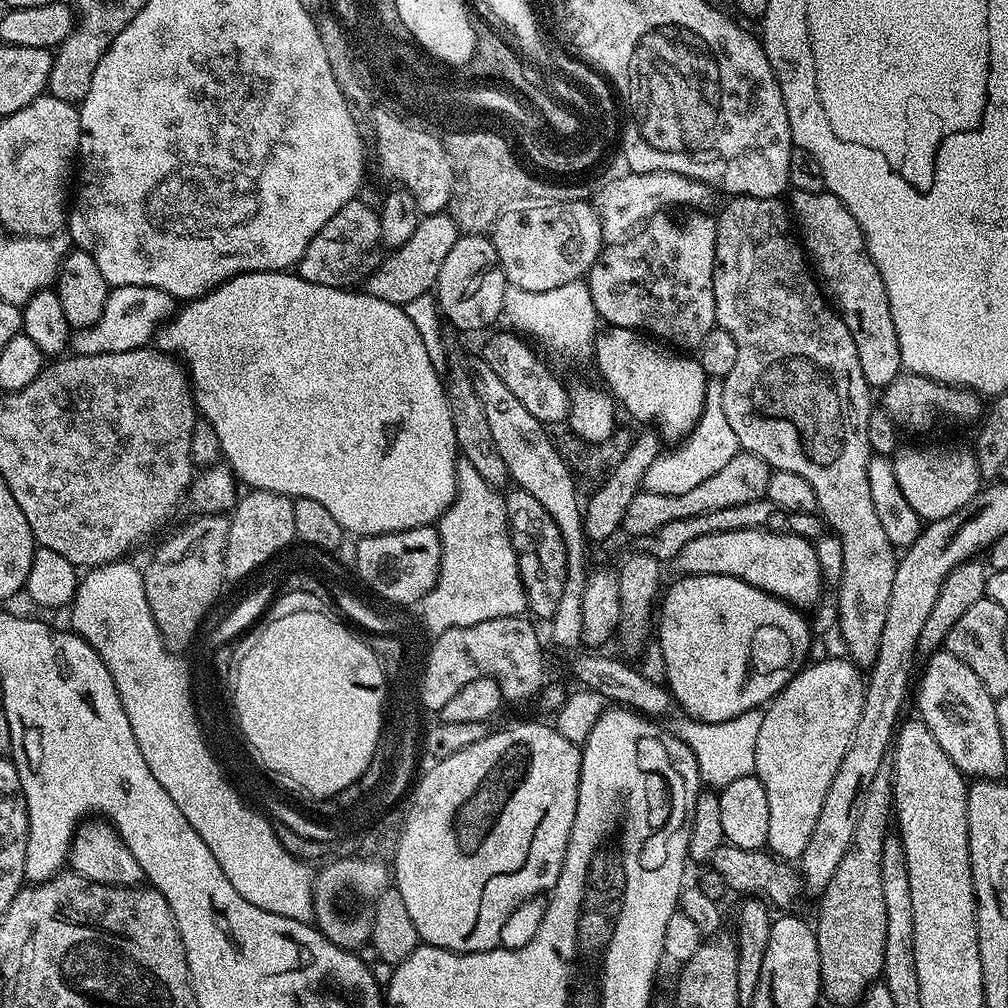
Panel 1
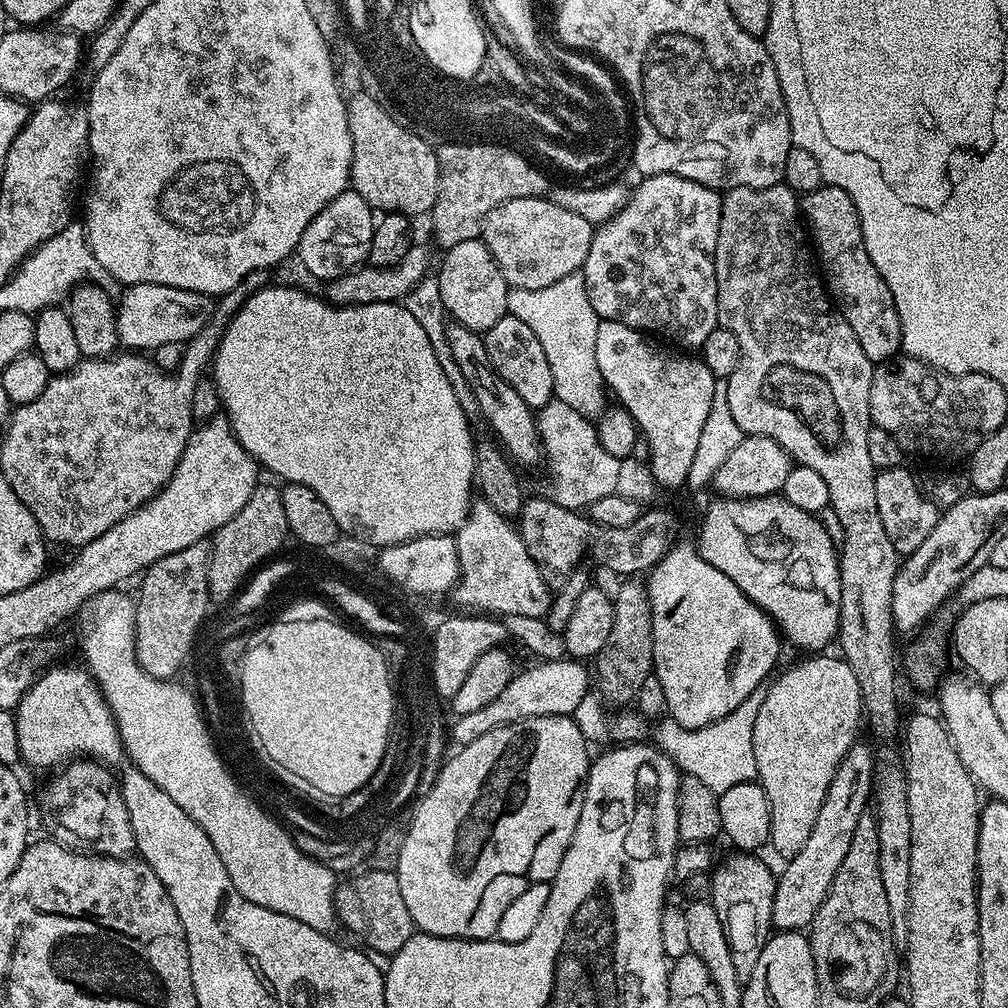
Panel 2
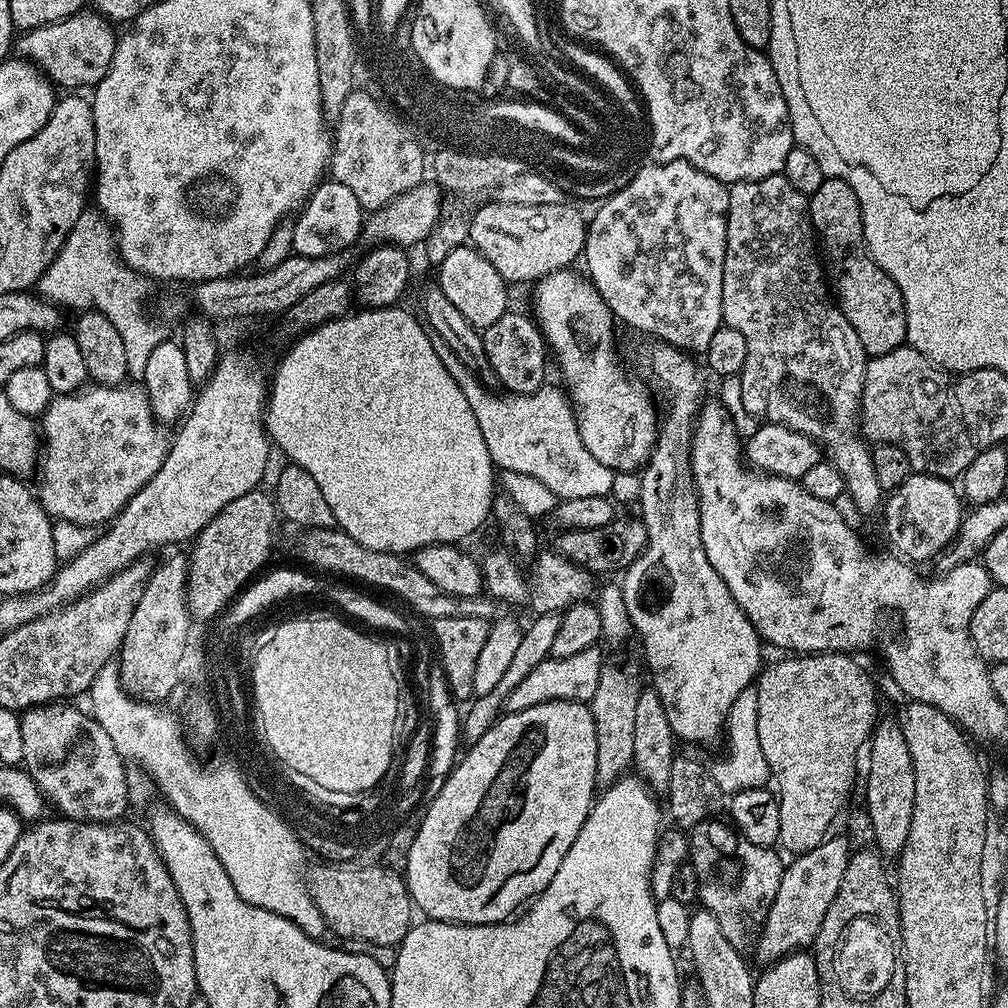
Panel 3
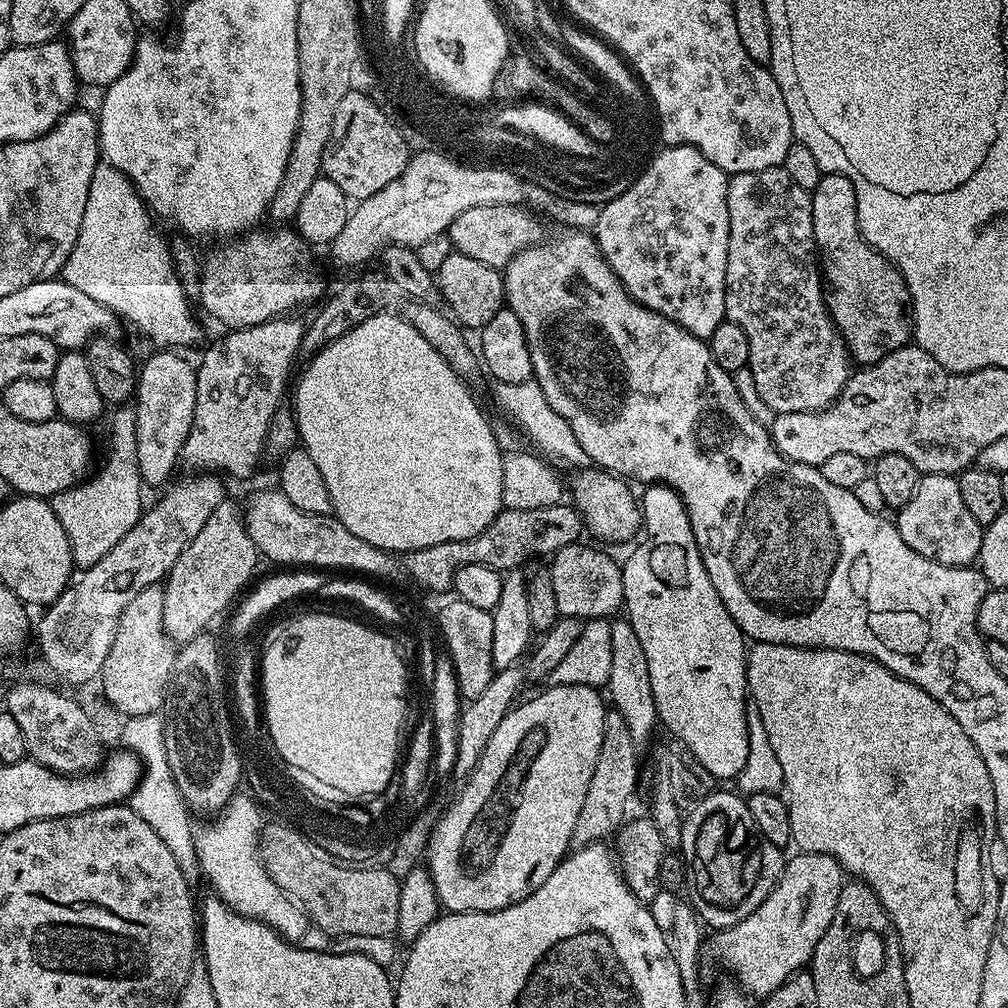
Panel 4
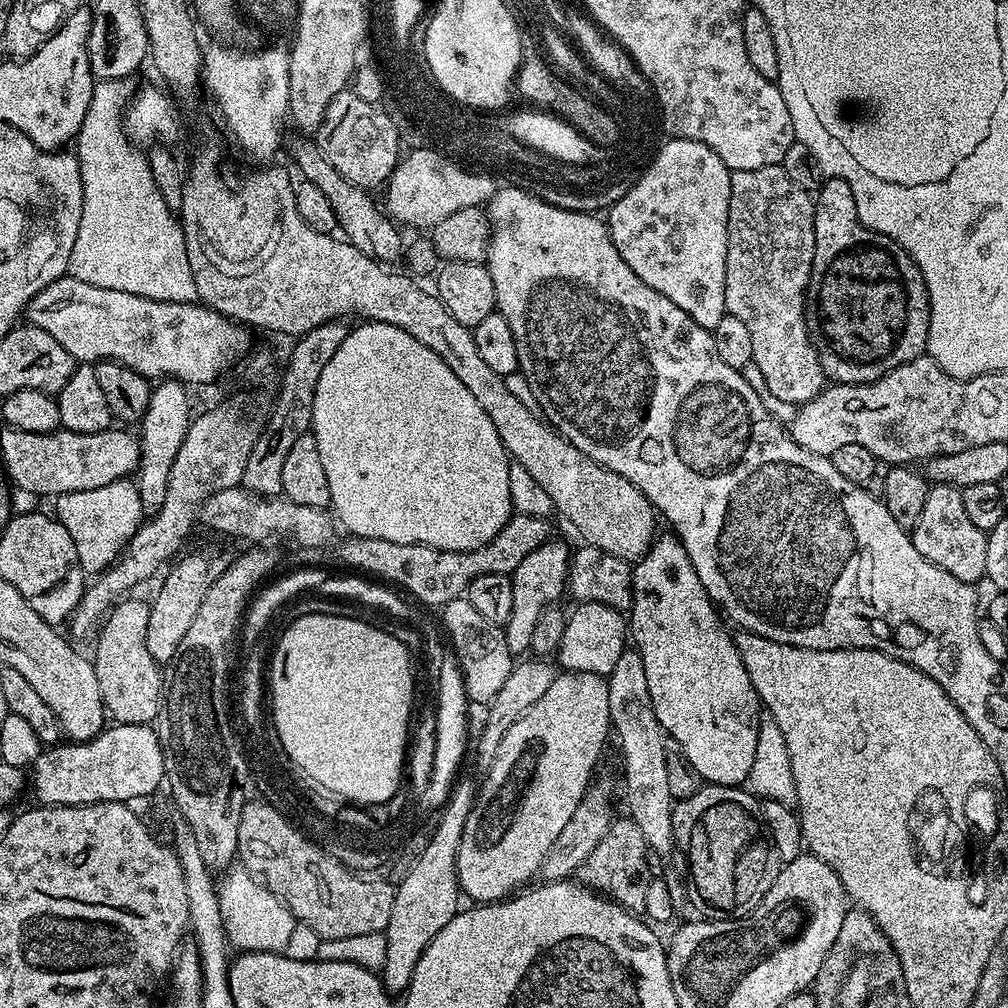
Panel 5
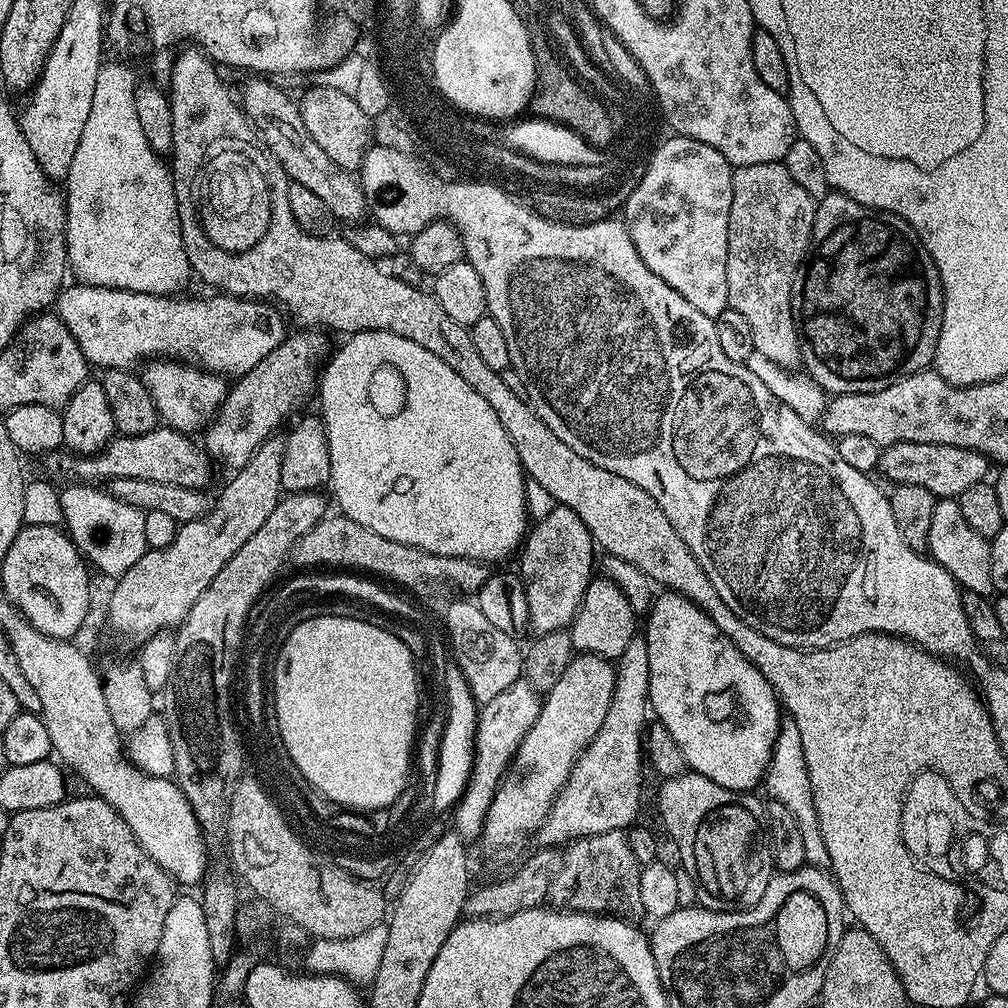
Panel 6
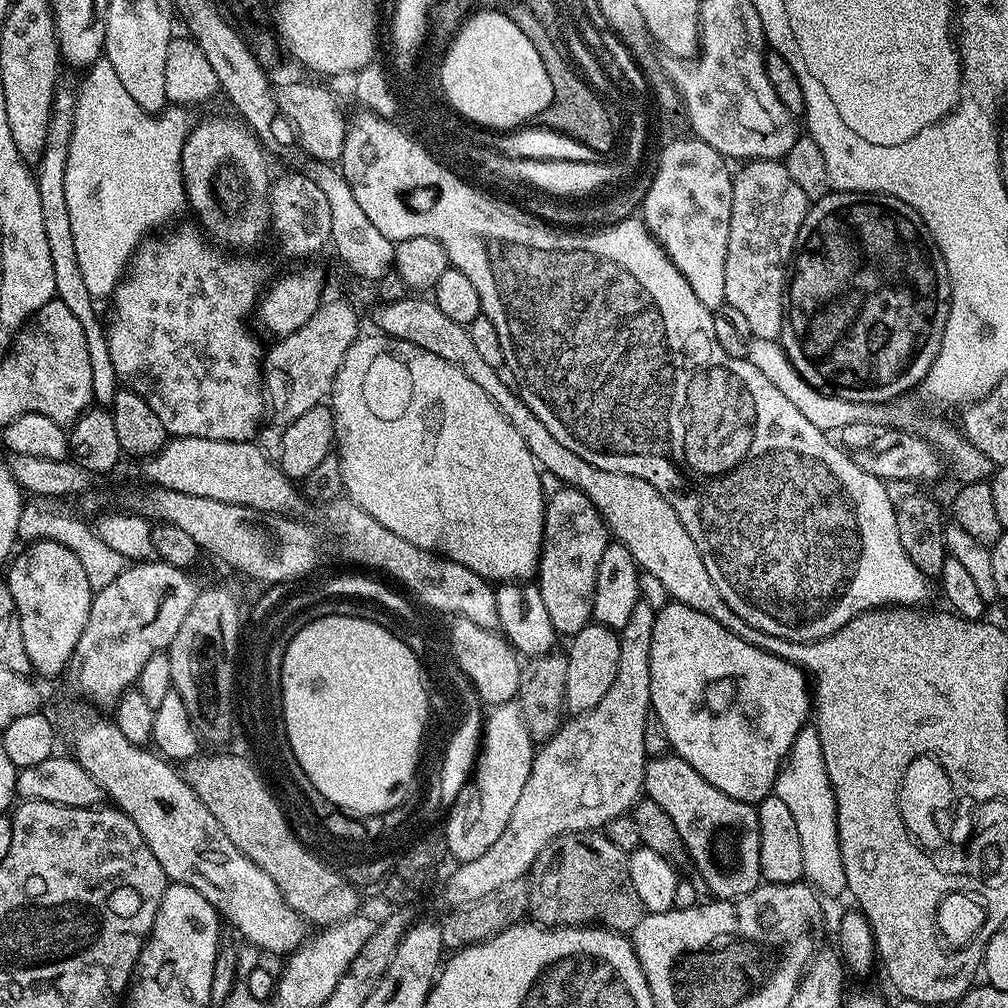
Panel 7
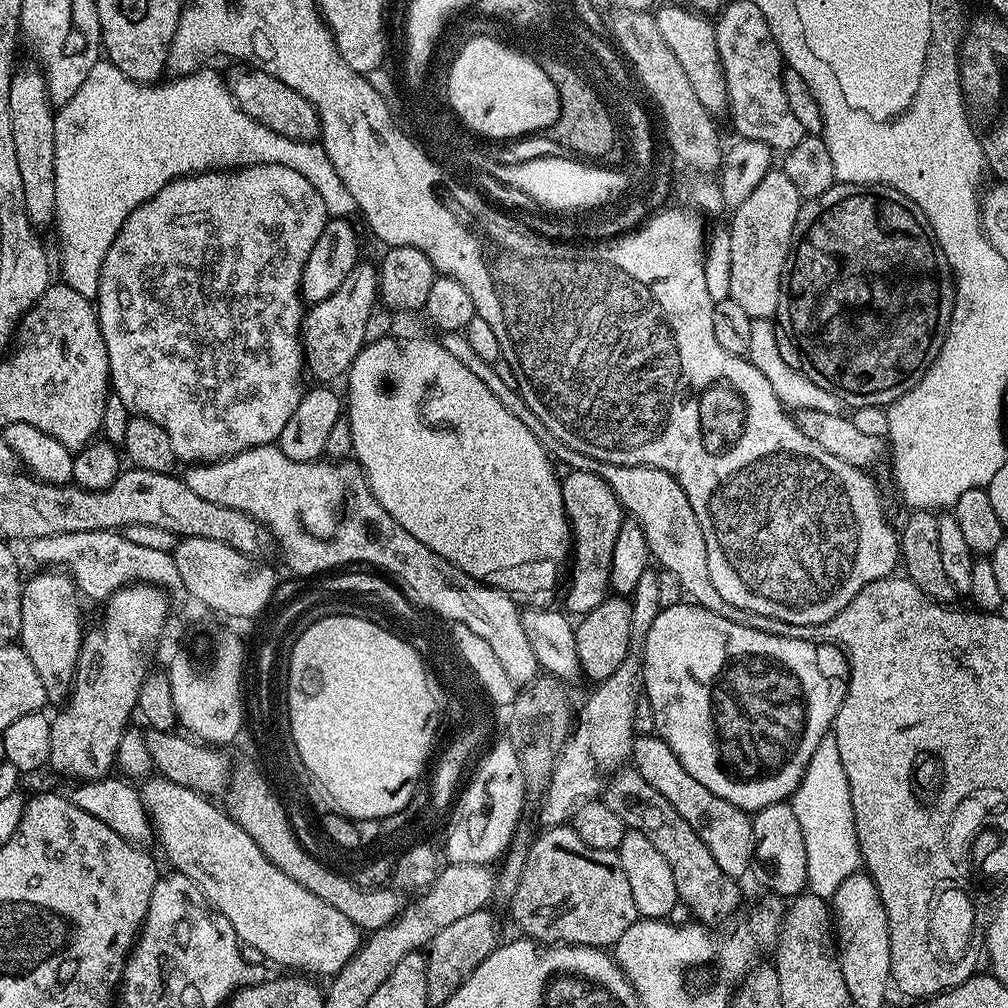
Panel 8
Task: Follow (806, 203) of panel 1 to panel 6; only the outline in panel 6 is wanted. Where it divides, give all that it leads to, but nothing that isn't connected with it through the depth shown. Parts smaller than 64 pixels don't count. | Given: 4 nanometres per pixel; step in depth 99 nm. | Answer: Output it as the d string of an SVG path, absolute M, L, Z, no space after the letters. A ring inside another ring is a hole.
M829 191L816 205L816 217L812 227L812 242L806 257L806 263L792 286L792 313L796 319L796 332L800 335L800 362L803 371L825 393L845 396L846 394L870 394L878 390L886 390L894 386L902 378L915 372L925 371L936 359L938 334L942 330L942 310L944 309L944 291L938 274L938 266L934 266L934 258L921 242L920 235L898 214L879 212L877 208L862 206L854 198L842 192Z

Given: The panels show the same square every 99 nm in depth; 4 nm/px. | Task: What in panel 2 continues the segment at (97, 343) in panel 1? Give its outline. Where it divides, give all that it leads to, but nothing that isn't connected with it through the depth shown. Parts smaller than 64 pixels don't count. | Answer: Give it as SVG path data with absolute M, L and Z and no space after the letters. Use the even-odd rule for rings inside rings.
M133 284L123 289L124 297L116 304L116 329L120 344L128 350L155 350L163 344L190 342L213 319L213 297L205 292L178 290L174 286Z

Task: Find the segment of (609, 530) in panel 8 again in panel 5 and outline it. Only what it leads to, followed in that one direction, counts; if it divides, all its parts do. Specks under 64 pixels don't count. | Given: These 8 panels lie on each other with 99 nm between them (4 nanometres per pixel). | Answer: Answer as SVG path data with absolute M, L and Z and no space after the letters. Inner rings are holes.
M549 538L534 554L526 554L522 562L512 573L512 605L510 618L503 625L506 646L510 646L513 654L524 654L530 649L530 638L534 638L534 626L538 626L538 618L542 610L553 607L561 595L565 595L568 587L568 563L572 560L572 552L562 541ZM524 652L524 653L520 653Z

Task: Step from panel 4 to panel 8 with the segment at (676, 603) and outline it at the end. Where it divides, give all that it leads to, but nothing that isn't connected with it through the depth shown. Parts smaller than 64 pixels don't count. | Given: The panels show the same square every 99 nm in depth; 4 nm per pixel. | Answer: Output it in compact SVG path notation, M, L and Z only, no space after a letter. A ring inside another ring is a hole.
M681 602L662 608L660 613L650 625L650 630L642 641L643 679L642 692L648 703L653 708L656 719L656 732L678 754L678 762L686 766L710 794L718 794L726 802L730 802L742 811L754 814L771 804L783 804L791 797L793 790L800 785L802 774L814 754L818 750L818 742L829 735L830 729L835 725L836 715L844 701L845 681L836 676L828 677L820 669L820 664L812 660L813 641L805 640L799 636L786 636L779 631L767 632L764 628L756 628L752 624L738 626L738 622L730 622L730 618L722 618L722 614L708 612L702 606L691 602Z

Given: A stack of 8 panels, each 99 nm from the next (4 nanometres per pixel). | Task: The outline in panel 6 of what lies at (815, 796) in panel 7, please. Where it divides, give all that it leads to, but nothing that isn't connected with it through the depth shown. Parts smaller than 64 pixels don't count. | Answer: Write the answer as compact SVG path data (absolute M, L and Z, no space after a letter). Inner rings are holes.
M790 718L780 721L780 733L774 742L772 757L768 763L768 771L764 773L763 787L768 787L768 796L782 802L790 814L794 814L794 822L798 822L798 830L802 830L802 843L806 846L806 861L813 868L829 867L826 854L826 842L822 842L822 834L818 830L818 814L814 810L814 798L810 790L810 774L806 770L806 754L802 750L802 734L798 734L798 726Z

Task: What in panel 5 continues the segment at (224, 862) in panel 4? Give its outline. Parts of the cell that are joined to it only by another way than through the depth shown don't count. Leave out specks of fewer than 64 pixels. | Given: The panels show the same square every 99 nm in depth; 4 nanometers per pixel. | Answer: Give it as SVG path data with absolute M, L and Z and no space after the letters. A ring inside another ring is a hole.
M242 866L229 867L223 876L224 881L222 879L219 881L216 893L218 910L222 910L222 926L226 930L229 945L240 954L246 952L283 954L290 934L298 923L294 913L265 884L261 884Z

